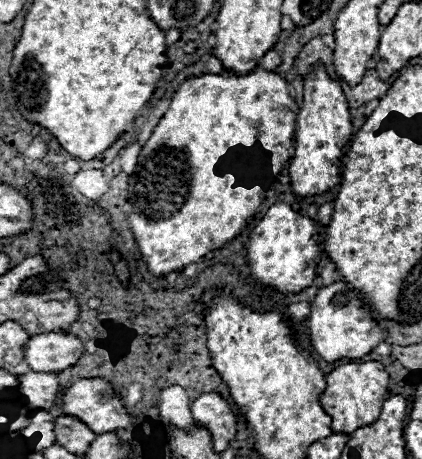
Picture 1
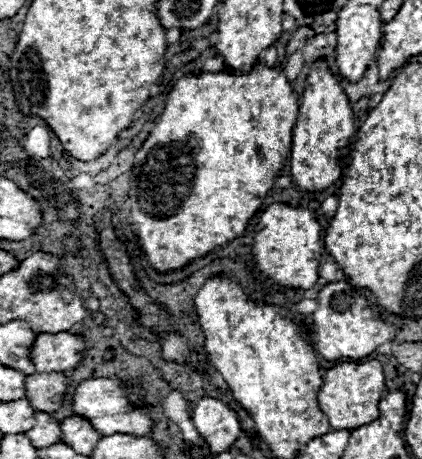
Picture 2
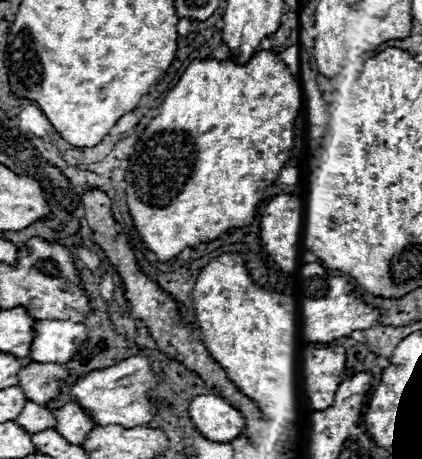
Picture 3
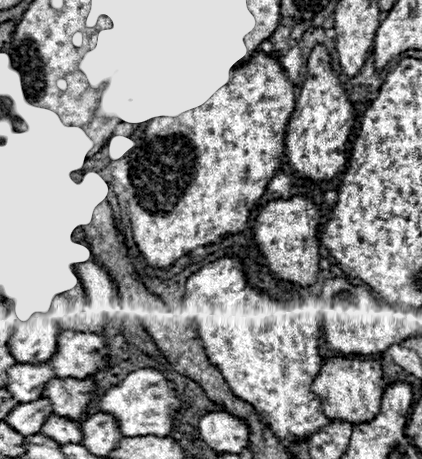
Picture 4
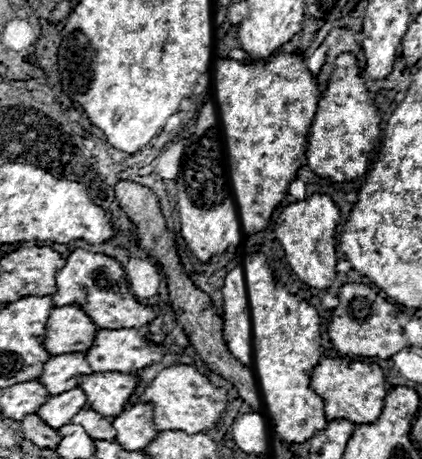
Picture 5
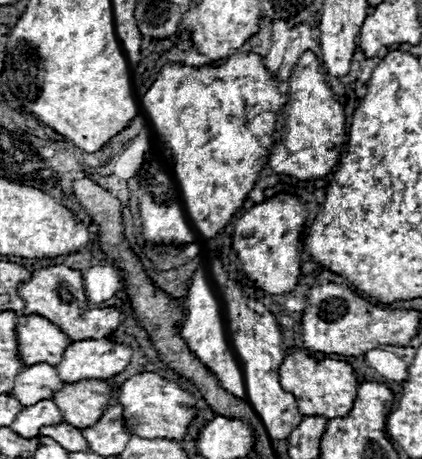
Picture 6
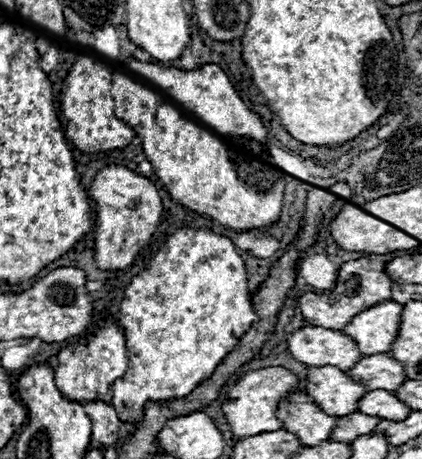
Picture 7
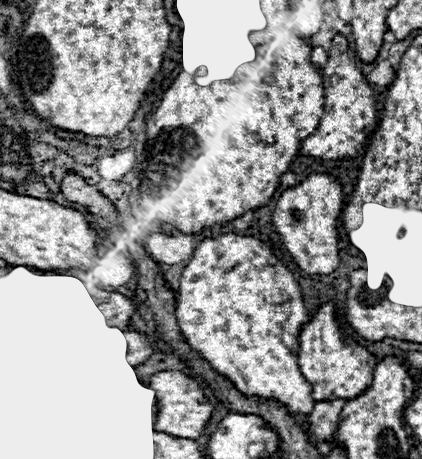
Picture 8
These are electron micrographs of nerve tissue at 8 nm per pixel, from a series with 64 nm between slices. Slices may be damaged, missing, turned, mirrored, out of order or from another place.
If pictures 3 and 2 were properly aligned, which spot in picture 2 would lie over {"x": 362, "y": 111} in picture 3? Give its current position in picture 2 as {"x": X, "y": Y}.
{"x": 389, "y": 125}

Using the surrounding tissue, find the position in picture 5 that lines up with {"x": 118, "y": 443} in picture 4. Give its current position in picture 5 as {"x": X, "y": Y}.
{"x": 146, "y": 438}

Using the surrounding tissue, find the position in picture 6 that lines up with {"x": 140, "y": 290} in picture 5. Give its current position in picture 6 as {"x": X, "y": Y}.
{"x": 96, "y": 298}

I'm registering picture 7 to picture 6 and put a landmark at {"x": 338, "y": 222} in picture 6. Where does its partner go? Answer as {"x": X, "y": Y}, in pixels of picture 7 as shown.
{"x": 65, "y": 205}

